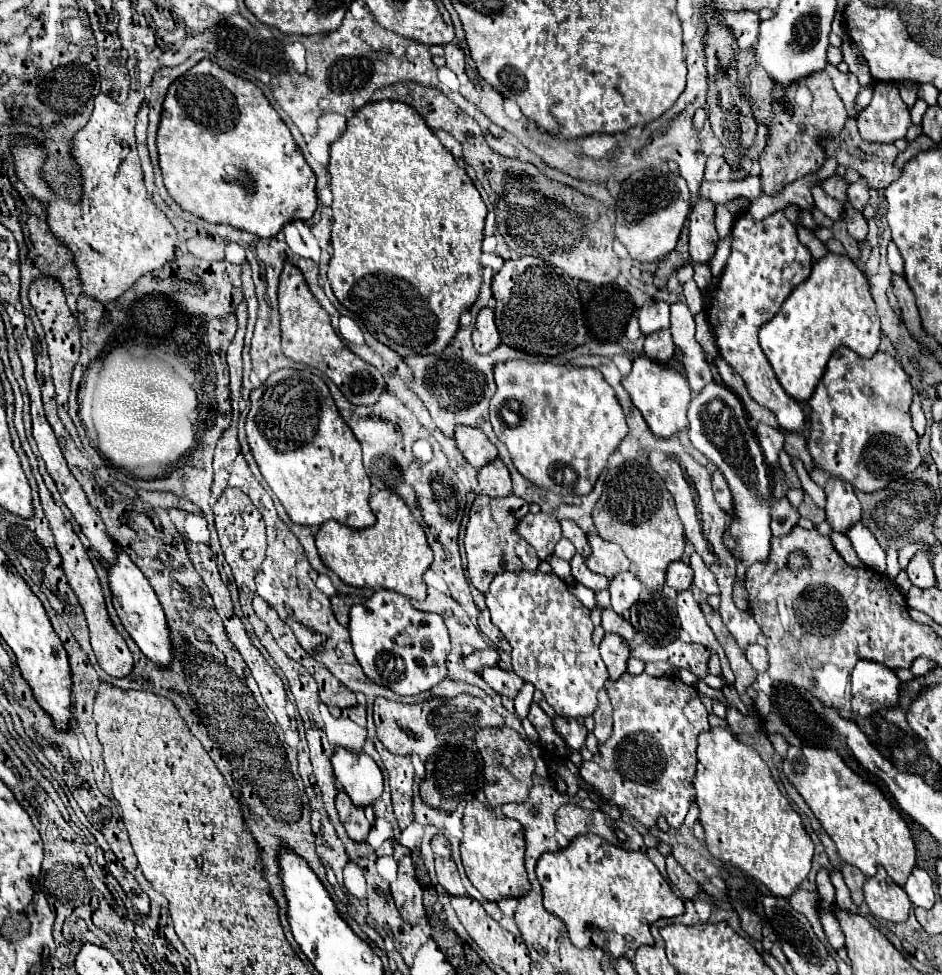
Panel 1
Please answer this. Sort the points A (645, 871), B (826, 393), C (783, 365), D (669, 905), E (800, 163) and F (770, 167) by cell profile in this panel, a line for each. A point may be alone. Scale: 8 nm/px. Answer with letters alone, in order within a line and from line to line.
A D
B
C
E F

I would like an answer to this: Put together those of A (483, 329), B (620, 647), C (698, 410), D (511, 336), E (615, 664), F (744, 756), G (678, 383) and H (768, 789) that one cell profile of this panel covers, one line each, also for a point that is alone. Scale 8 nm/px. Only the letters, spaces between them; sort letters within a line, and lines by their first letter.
A
B E
C
D
F H
G

